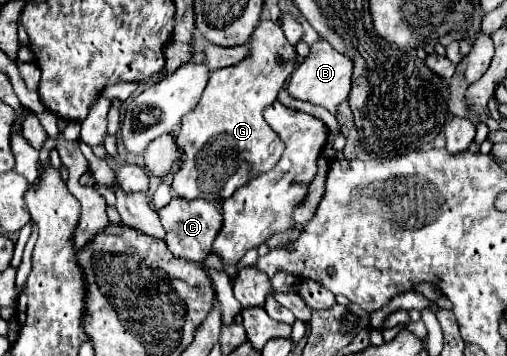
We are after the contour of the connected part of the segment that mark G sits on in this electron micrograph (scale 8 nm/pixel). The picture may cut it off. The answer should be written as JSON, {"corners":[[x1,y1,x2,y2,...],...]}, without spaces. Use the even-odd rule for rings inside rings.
{"corners":[[263,19,255,29,249,49,249,57,235,67,211,73,197,107,183,117,181,131,175,139,183,151,183,161,171,179,175,197,223,203,241,185,255,175,271,171,279,161,283,143,263,119,263,109,277,101,279,89,295,69,297,53,285,39,281,25,269,19],[281,59,287,63,281,63]]}

